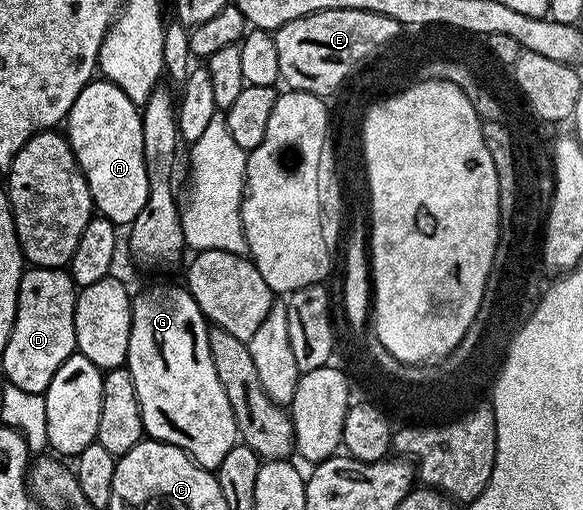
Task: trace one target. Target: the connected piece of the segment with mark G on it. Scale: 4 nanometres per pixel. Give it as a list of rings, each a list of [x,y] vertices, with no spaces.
[[[152,284],[132,296],[126,367],[134,378],[145,433],[151,439],[178,446],[203,468],[215,470],[238,437],[230,398],[226,398],[214,371],[214,358],[210,358],[209,327],[187,287]]]

